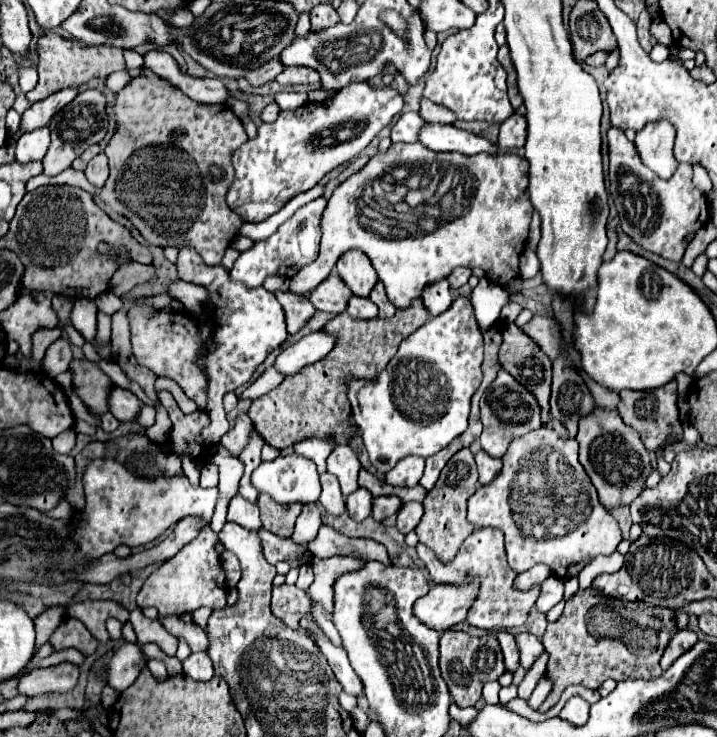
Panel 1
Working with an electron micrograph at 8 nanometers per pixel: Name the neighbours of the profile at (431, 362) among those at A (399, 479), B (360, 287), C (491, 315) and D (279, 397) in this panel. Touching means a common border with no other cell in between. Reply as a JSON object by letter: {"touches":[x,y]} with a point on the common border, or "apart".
{"A":{"touches":[404,457]},"B":"apart","C":{"touches":[474,316]},"D":{"touches":[382,371]}}

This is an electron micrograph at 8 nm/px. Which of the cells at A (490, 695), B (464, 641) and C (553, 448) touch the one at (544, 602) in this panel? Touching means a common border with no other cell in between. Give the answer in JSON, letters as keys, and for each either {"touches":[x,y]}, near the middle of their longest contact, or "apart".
{"A":"apart","B":"apart","C":{"touches":[559,576]}}

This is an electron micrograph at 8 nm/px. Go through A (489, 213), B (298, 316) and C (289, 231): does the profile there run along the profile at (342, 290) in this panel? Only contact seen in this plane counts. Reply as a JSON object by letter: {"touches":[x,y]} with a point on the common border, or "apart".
{"A":{"touches":[322,281]},"B":{"touches":[311,303]},"C":"apart"}

